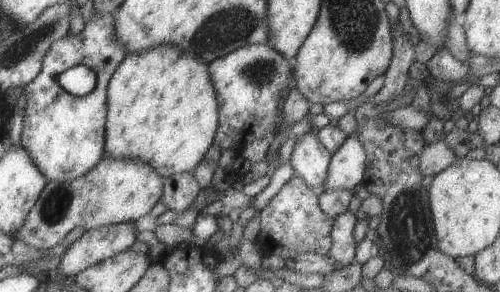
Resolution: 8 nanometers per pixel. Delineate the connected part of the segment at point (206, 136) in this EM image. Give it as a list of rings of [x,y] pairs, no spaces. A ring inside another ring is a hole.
[[[158,45],[143,53],[126,55],[107,84],[103,158],[134,159],[149,164],[162,178],[192,172],[212,144],[218,105],[207,64],[201,57],[183,53],[170,45]]]

